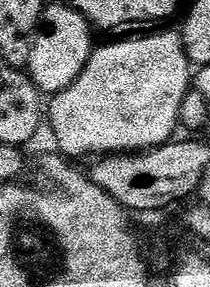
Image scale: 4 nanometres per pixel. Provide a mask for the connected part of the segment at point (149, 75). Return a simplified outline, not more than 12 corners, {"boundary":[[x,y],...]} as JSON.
{"boundary":[[172,30],[97,45],[51,95],[65,159],[173,141],[194,82]]}

